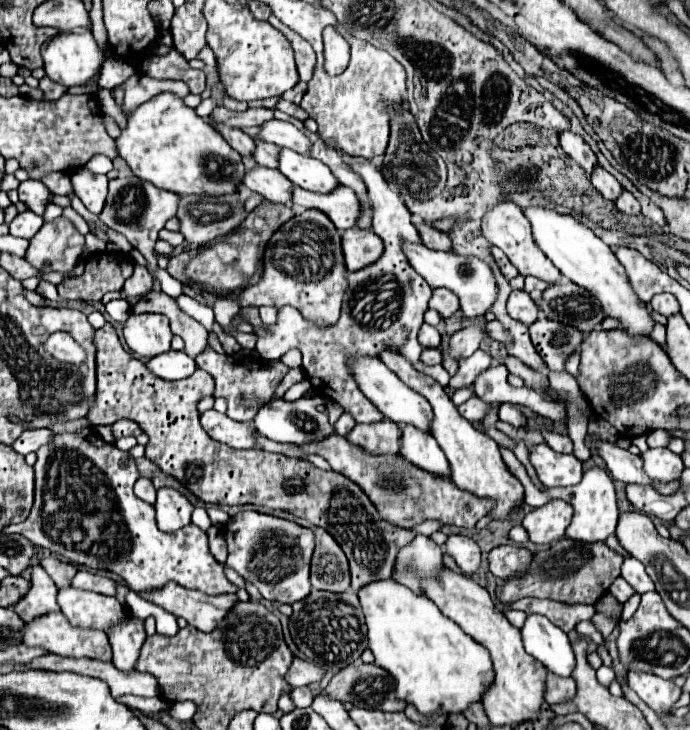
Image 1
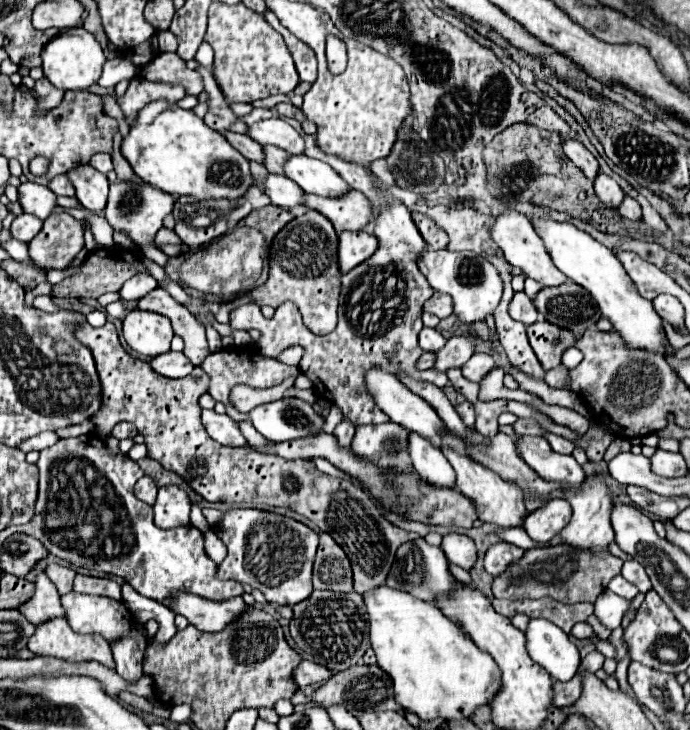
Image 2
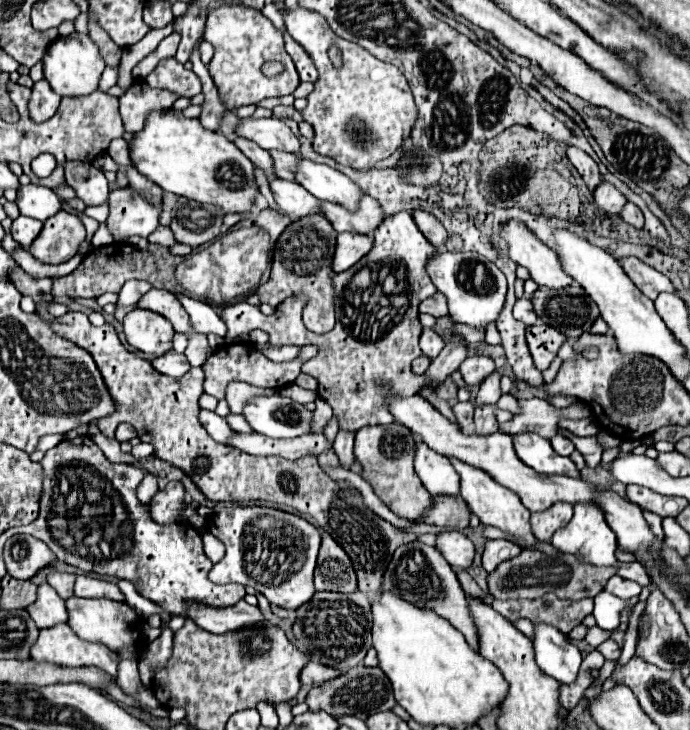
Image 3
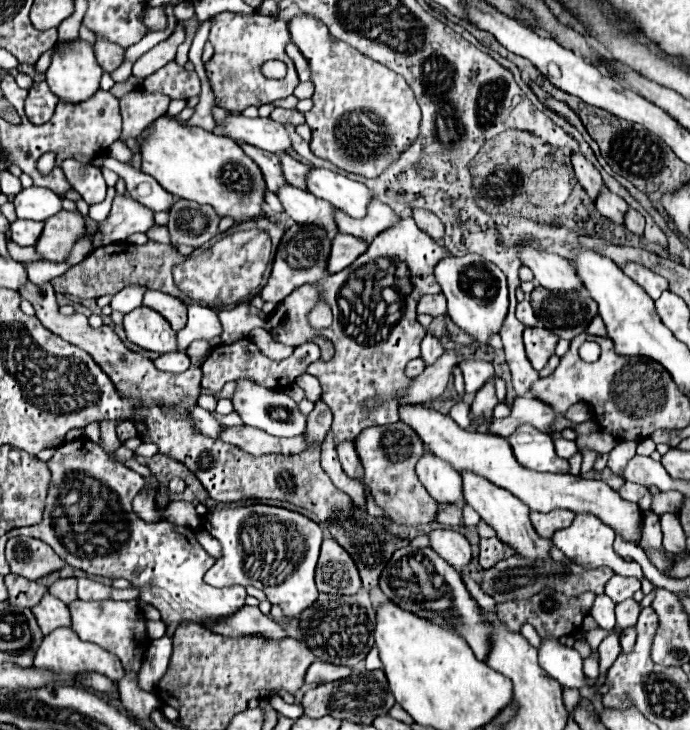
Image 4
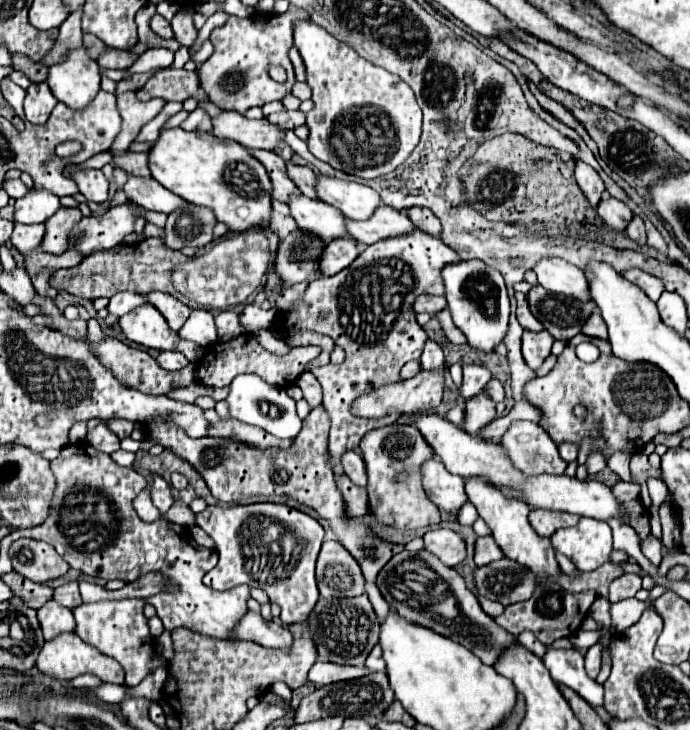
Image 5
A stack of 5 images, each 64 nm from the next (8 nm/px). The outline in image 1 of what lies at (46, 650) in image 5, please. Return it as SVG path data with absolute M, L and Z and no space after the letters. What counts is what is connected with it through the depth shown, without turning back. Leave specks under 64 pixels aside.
M50 612L44 616L36 616L34 620L26 622L22 628L22 642L26 646L40 646L46 648L52 654L58 656L70 656L70 658L96 658L110 662L112 660L112 650L108 644L108 636L102 630L92 630L92 628L74 628L62 612Z

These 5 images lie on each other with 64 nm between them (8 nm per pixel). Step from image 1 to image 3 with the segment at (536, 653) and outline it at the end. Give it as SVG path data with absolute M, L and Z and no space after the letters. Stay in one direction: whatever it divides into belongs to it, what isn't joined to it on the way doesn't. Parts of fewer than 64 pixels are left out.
M536 624L534 628L534 658L542 672L556 678L560 684L572 684L582 662L580 650L568 642L568 636L550 624Z

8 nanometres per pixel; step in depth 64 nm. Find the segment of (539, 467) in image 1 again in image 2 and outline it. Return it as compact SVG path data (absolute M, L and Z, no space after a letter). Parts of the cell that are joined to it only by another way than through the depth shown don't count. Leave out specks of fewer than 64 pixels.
M520 436L518 446L524 462L546 482L580 484L584 480L582 466L566 454L558 454L540 436Z

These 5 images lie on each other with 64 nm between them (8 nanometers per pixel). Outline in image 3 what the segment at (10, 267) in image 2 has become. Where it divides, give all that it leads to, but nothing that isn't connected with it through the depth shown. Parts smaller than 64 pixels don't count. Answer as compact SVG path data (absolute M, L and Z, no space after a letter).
M16 266L12 272L10 272L10 278L12 282L16 284L16 288L26 296L32 296L32 298L40 298L42 294L42 300L46 302L52 302L52 294L50 294L50 284L52 280L50 278L32 278L30 274L26 274L20 266Z

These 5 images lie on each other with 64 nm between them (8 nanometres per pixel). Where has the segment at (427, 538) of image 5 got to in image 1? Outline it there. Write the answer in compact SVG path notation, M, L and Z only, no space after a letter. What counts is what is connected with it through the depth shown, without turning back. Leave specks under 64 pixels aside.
M448 536L446 540L446 552L454 556L456 564L462 568L464 574L474 574L480 568L482 552L478 544L472 538L466 536Z

